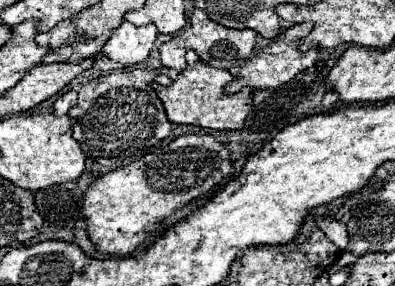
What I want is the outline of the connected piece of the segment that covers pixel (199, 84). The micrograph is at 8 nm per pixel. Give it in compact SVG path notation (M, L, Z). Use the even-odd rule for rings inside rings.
M188 51L188 69L182 71L170 87L162 87L158 83L152 83L152 87L158 93L160 101L164 103L166 115L172 123L232 131L232 129L242 129L248 113L252 111L252 89L242 89L240 93L234 95L224 93L224 87L232 83L232 79L234 75L230 71L214 69L202 63L194 51Z

